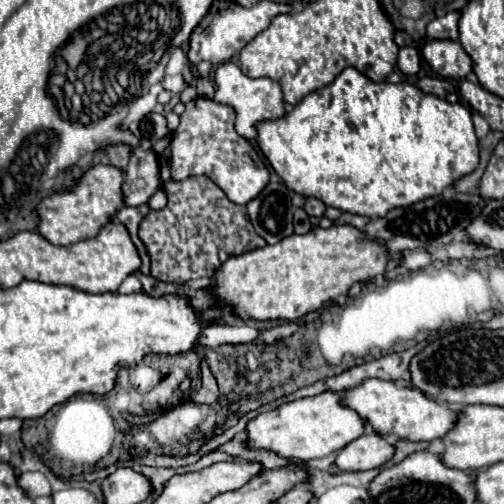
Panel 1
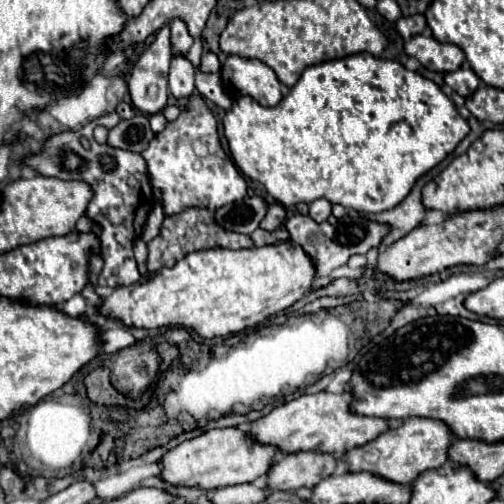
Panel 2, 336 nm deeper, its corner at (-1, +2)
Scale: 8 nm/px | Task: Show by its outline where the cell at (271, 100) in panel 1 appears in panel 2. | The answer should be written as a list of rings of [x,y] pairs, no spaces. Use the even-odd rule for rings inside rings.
[[[231,54],[221,66],[221,82],[231,100],[251,96],[261,106],[275,106],[283,98],[275,72],[255,58]]]

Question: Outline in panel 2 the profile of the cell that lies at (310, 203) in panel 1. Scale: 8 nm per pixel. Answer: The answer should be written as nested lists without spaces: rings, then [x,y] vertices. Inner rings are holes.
[[[319,198],[319,200],[311,202],[309,204],[309,216],[315,222],[325,222],[331,216],[331,202],[325,200],[325,198]]]

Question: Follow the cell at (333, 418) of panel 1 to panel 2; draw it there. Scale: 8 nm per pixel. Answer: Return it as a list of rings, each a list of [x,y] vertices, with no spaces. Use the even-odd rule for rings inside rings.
[[[223,428],[223,430],[207,430],[193,440],[185,440],[167,454],[161,456],[161,480],[173,486],[187,486],[187,488],[201,488],[201,490],[215,490],[235,484],[253,482],[259,476],[269,472],[271,460],[275,458],[277,448],[253,444],[249,434],[239,428]]]

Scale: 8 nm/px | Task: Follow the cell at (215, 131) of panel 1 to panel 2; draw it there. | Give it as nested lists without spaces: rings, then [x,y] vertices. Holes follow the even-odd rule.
[[[191,96],[189,98],[189,110],[183,110],[179,114],[177,120],[169,122],[165,126],[163,132],[159,132],[153,142],[149,144],[149,148],[143,152],[143,158],[149,166],[149,176],[151,176],[151,186],[159,188],[163,192],[163,210],[167,216],[179,214],[181,210],[187,208],[207,208],[207,210],[217,210],[229,202],[241,200],[247,194],[247,182],[245,178],[239,174],[237,166],[227,158],[227,154],[223,152],[221,144],[219,144],[219,136],[217,136],[217,122],[211,114],[211,110],[207,108],[207,104],[203,102],[201,96]]]

